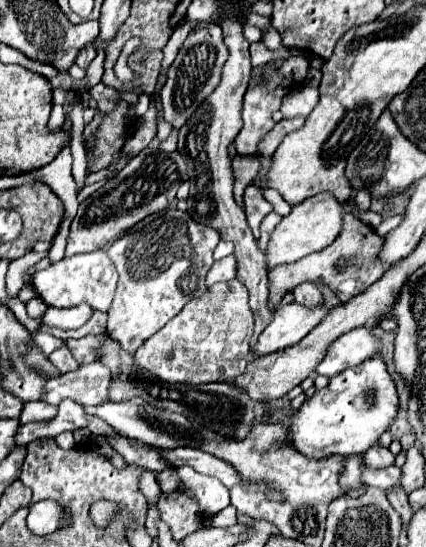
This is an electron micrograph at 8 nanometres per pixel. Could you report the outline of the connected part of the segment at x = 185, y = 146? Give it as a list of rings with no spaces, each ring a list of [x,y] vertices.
[[[220,21],[224,29],[224,43],[230,51],[230,57],[222,69],[222,81],[202,103],[202,107],[192,115],[190,121],[186,121],[186,127],[178,131],[178,151],[182,153],[186,165],[188,165],[188,177],[190,177],[190,195],[188,195],[188,213],[194,221],[212,225],[222,239],[232,241],[236,245],[234,253],[238,257],[238,277],[246,283],[250,291],[250,305],[254,311],[254,337],[252,347],[258,341],[258,335],[264,331],[264,327],[272,319],[272,309],[268,307],[268,269],[266,269],[266,257],[258,251],[256,239],[252,231],[248,229],[246,215],[242,207],[234,199],[234,175],[232,175],[232,163],[228,157],[228,145],[234,141],[238,131],[242,129],[240,109],[242,109],[242,97],[248,87],[248,79],[252,73],[250,65],[250,53],[248,53],[248,41],[242,35],[242,23],[240,21]]]

